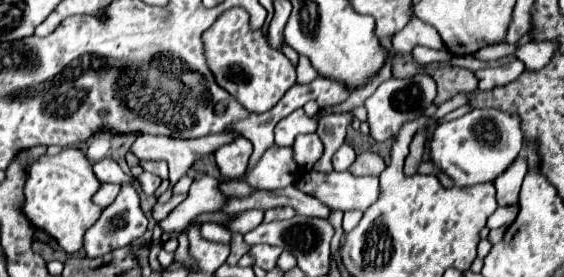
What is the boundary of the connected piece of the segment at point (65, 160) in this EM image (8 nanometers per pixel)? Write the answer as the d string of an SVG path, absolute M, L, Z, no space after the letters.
M63 148L57 156L43 154L29 168L23 212L35 228L53 236L65 252L75 254L83 246L85 230L99 218L101 208L91 202L91 196L97 192L97 188L99 180L81 150Z

